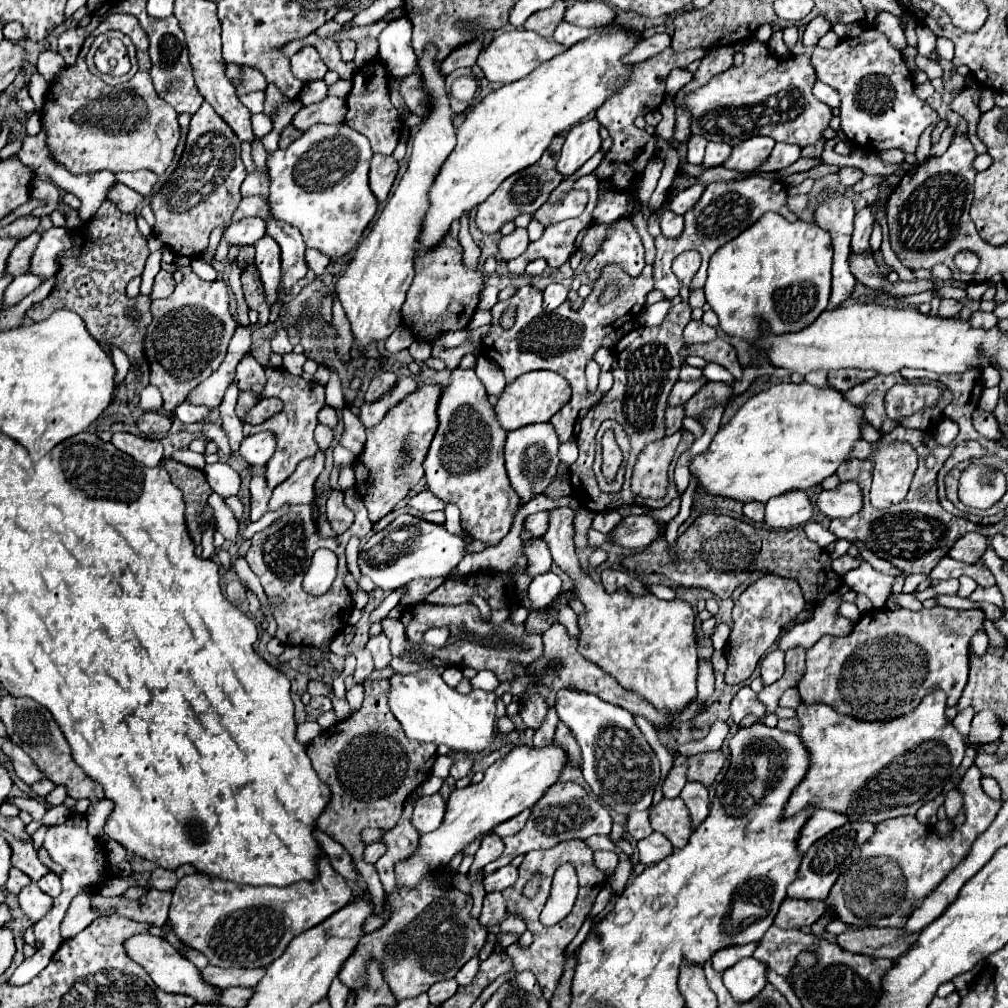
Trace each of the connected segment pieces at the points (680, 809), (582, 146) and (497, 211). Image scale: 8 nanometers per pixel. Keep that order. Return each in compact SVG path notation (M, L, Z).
M662 798L658 806L650 806L650 822L652 828L662 832L676 848L686 846L692 832L692 820L682 798Z
M596 118L580 122L570 128L558 166L556 166L558 172L562 172L564 176L570 176L600 150L602 140L600 140L598 130L600 130L600 122Z
M534 164L518 174L512 174L494 194L490 194L490 198L486 202L482 202L482 206L478 206L476 212L476 224L484 234L492 234L498 232L500 226L506 220L514 220L518 214L534 214L550 196L550 192L562 182L562 174L556 172L556 168L540 168L540 164Z

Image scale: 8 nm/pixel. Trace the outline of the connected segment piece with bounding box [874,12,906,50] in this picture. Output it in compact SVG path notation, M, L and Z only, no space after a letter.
M880 12L878 18L876 18L876 22L874 22L874 26L876 26L880 32L884 32L896 48L900 48L900 50L906 48L904 30L900 28L900 20L898 20L892 12Z

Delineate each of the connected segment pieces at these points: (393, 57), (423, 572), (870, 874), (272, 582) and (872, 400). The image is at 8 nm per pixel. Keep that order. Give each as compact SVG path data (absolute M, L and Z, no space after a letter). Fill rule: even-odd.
M406 16L392 20L378 36L380 60L392 78L404 78L416 72L418 58L410 44L412 26Z
M402 514L390 522L384 530L372 534L360 548L358 566L360 572L370 576L372 582L382 590L396 590L416 578L448 578L458 562L468 554L470 534L450 534L444 524L426 522L422 518Z
M970 766L962 780L958 782L956 790L962 794L962 808L964 808L964 824L956 826L952 836L938 838L930 826L918 824L914 816L896 818L890 822L876 824L876 832L872 840L868 840L854 864L838 878L834 884L828 904L832 906L834 914L856 928L862 926L892 926L900 928L908 920L908 916L922 906L924 898L928 898L940 882L950 874L968 854L974 840L992 824L1000 810L1000 802L988 798L982 790L982 774L976 766Z
M355 487L344 492L344 503L355 514L352 525L344 532L348 533L348 536L346 534L343 535L343 538L320 536L314 522L312 522L312 508L310 506L292 506L290 512L284 514L282 518L278 518L272 526L254 534L250 550L246 552L246 562L250 564L250 570L260 578L264 592L268 596L280 596L286 602L286 608L278 610L278 614L274 616L278 622L276 640L284 646L316 646L318 648L322 644L328 644L348 624L350 612L354 608L354 600L344 584L344 576L348 574L344 548L352 536L364 538L372 530L372 522L368 518L368 510L362 504ZM318 548L328 548L338 556L338 578L334 580L332 588L324 596L312 598L302 590L302 578L310 566L312 554Z
M900 372L894 374L878 374L852 390L848 390L844 396L850 398L852 404L864 406L866 420L880 432L880 434L890 434L896 426L896 420L890 420L884 412L884 392L888 392L900 378Z

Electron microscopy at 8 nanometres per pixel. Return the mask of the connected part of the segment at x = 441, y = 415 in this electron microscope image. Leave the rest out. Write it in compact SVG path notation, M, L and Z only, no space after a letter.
M476 366L464 370L454 368L450 374L450 382L442 388L442 396L438 402L438 430L434 434L432 446L424 460L424 472L428 480L428 488L432 494L442 498L444 502L456 502L462 512L462 526L472 534L472 538L482 540L490 546L498 544L510 530L514 514L520 506L520 498L510 486L506 468L504 468L504 442L506 430L496 420L494 408L488 402L488 394L480 378L476 376Z

